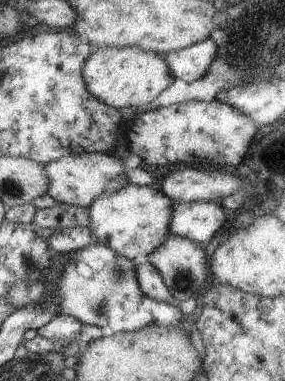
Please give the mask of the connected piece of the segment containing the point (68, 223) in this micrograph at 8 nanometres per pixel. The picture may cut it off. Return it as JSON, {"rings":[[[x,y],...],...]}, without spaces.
{"rings":[[[57,203],[47,209],[37,209],[33,222],[37,228],[54,229],[70,228],[91,228],[89,208],[75,207],[64,203]]]}

